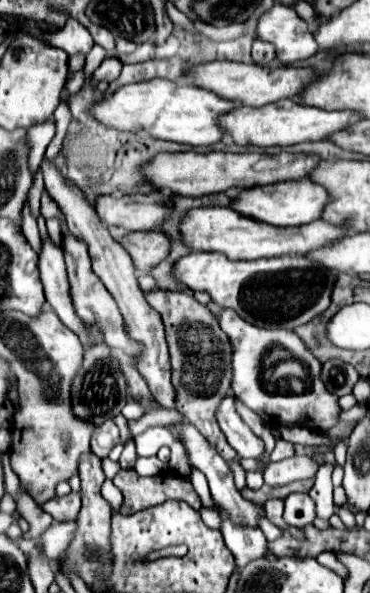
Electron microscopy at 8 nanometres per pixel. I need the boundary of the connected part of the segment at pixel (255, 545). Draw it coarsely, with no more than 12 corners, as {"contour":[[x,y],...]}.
{"contour":[[222,516],[226,546],[236,566],[246,566],[266,552],[266,538],[260,528],[234,526]]}

